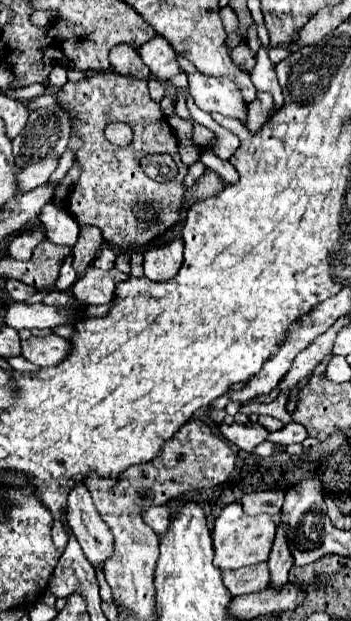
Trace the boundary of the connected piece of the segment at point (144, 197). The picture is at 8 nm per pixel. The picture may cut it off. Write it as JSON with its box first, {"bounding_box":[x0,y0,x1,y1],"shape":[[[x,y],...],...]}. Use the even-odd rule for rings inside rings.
{"bounding_box":[57,70,187,250],"shape":[[[107,70],[93,72],[83,82],[67,82],[63,88],[57,88],[57,92],[59,102],[73,116],[69,146],[77,150],[77,162],[83,164],[81,178],[69,200],[69,210],[75,220],[99,226],[103,238],[121,250],[143,246],[173,226],[179,220],[179,206],[183,200],[181,182],[187,174],[187,166],[179,158],[177,138],[173,136],[161,106],[149,96],[147,80],[121,76],[113,70]],[[111,122],[129,124],[135,132],[135,140],[125,148],[109,144],[103,130]],[[147,154],[171,154],[179,166],[179,174],[165,184],[151,180],[140,164],[141,158]],[[137,212],[147,212],[151,218],[155,216],[155,220],[151,220],[153,224],[149,224],[149,220],[137,218]]]}

